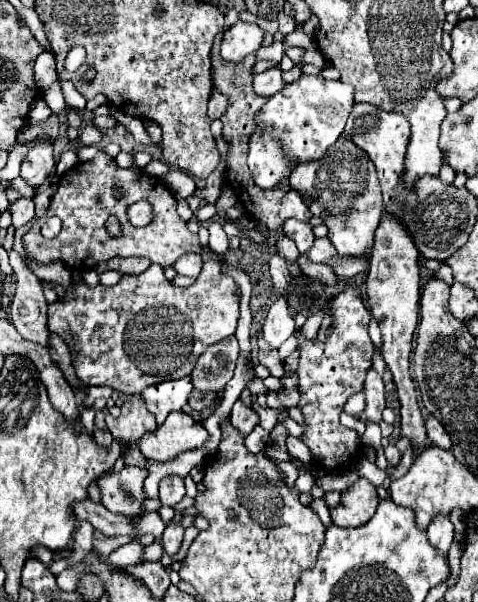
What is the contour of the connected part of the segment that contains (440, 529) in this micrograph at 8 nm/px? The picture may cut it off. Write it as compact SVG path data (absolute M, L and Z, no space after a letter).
M437 515L437 519L433 519L433 523L427 527L427 533L435 549L439 549L441 553L449 551L449 545L453 541L453 523L449 515Z

